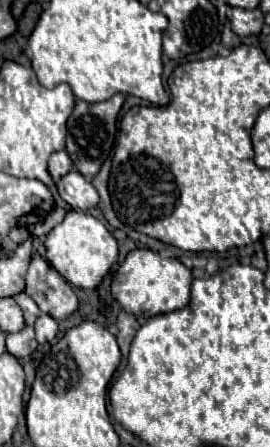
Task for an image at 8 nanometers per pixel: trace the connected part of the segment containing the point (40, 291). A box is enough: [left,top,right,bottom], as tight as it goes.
[26,257,78,319]

